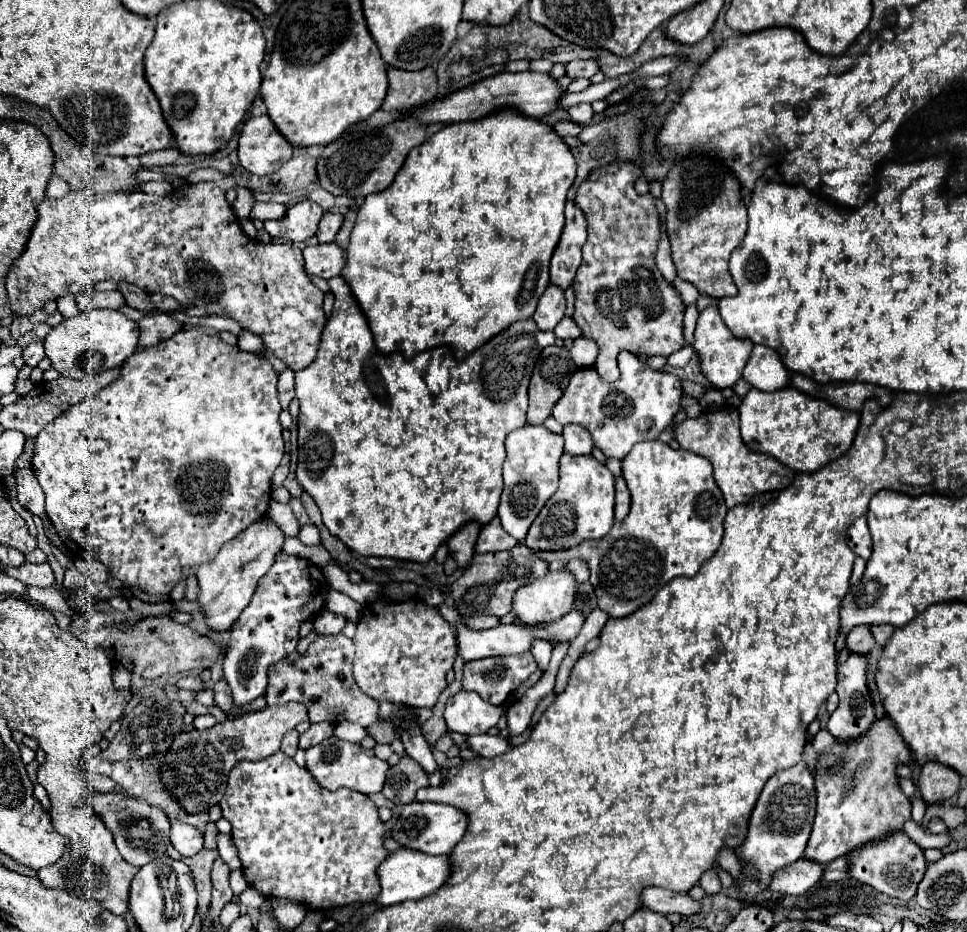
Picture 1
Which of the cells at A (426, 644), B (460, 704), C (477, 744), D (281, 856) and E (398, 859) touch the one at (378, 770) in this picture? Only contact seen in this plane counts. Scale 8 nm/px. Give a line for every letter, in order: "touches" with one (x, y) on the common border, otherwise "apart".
A: apart
B: apart
C: apart
D: touches (333, 790)
E: apart

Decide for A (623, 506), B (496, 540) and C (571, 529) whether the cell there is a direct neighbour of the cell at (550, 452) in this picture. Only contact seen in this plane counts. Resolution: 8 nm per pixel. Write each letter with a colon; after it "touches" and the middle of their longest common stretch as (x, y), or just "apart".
A: apart
B: touches (506, 531)
C: touches (548, 499)

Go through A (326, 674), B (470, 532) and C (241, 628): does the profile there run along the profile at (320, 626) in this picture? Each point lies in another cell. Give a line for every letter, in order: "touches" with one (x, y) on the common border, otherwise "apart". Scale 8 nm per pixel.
A: touches (329, 634)
B: apart
C: touches (318, 614)

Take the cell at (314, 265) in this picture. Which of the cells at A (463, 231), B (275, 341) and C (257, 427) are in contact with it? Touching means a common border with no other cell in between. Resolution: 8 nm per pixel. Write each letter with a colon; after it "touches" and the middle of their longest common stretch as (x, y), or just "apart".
A: touches (345, 262)
B: touches (303, 264)
C: apart

